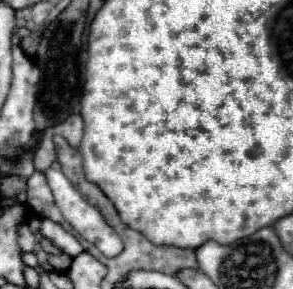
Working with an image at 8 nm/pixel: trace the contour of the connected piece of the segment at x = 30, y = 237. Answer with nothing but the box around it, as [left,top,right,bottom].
[16,221,36,251]

